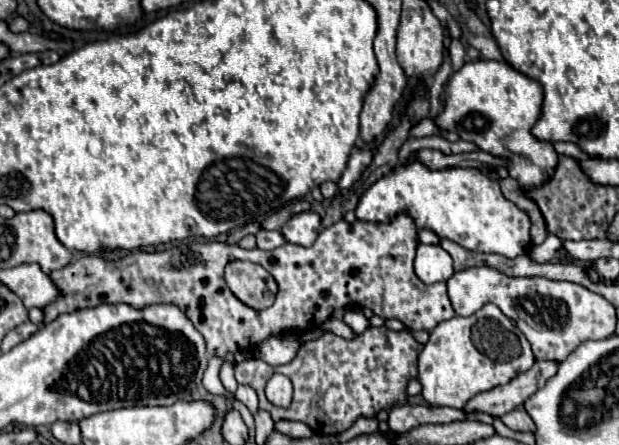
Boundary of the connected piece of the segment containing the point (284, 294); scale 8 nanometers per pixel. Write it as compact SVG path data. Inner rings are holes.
M401 212L389 222L363 222L357 220L353 224L339 220L331 228L321 230L317 242L309 248L297 246L297 244L283 244L271 252L265 250L245 250L241 246L229 246L223 242L185 242L181 246L163 250L163 252L131 252L121 260L105 262L101 256L91 254L83 256L71 264L67 264L61 270L55 270L51 274L51 280L61 290L59 300L55 304L49 304L45 308L45 322L53 322L59 314L69 314L83 308L93 308L101 304L129 304L133 308L145 308L151 304L175 304L181 312L187 314L187 318L193 322L193 326L201 332L207 346L207 356L219 356L225 358L227 354L235 352L251 352L261 342L265 342L271 336L281 334L303 334L311 328L317 328L325 324L333 310L337 308L371 308L381 318L397 318L405 326L413 330L433 330L439 322L449 320L455 316L453 306L447 296L447 284L423 284L419 276L413 270L415 252L419 246L417 240L417 224L407 214ZM231 260L249 260L255 264L261 264L279 284L277 300L267 310L253 310L245 306L237 296L229 290L225 282L225 266Z

